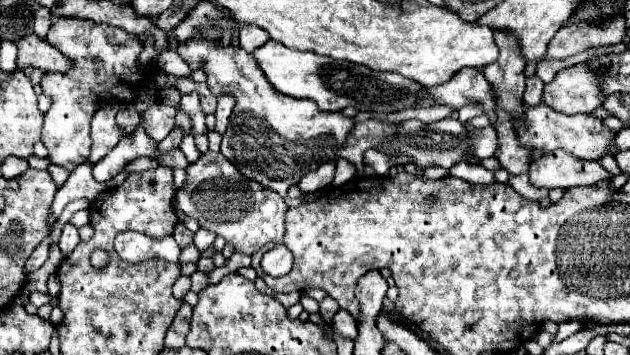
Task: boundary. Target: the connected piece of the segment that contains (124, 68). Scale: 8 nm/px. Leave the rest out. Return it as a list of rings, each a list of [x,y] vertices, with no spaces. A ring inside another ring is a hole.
[[[60,18],[52,24],[52,28],[46,36],[46,42],[50,46],[58,48],[70,60],[72,68],[68,72],[58,72],[58,74],[48,72],[48,80],[40,80],[42,92],[48,98],[52,98],[52,108],[46,112],[46,118],[44,118],[42,144],[48,148],[48,160],[52,164],[62,166],[68,172],[72,172],[76,166],[86,162],[90,156],[90,146],[92,146],[90,120],[96,114],[96,110],[100,108],[100,104],[108,98],[114,98],[118,102],[136,102],[138,98],[144,98],[144,96],[158,98],[158,88],[156,88],[156,82],[152,80],[156,70],[148,72],[146,68],[140,66],[140,52],[142,52],[144,44],[140,42],[140,38],[136,34],[124,32],[122,28],[114,28],[108,24],[96,24],[96,22],[78,20],[78,18]]]

